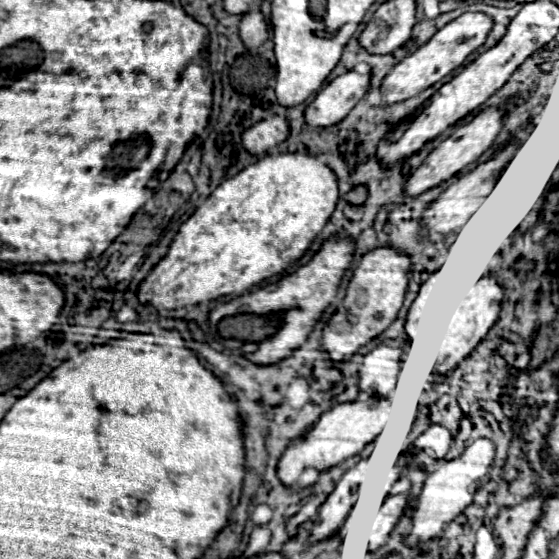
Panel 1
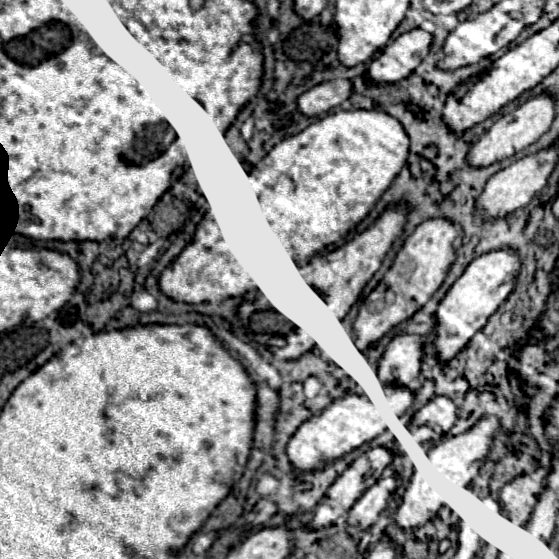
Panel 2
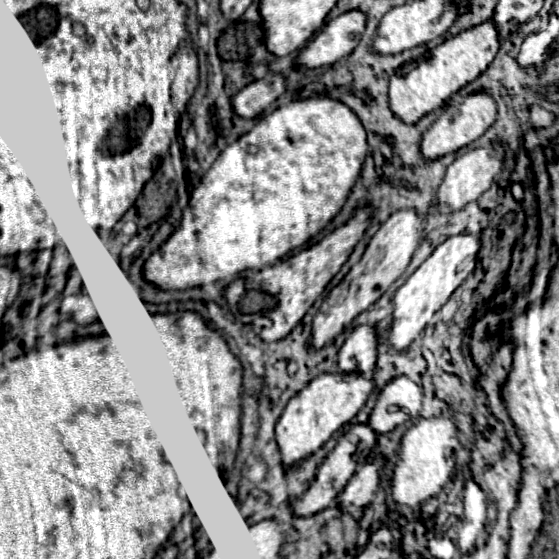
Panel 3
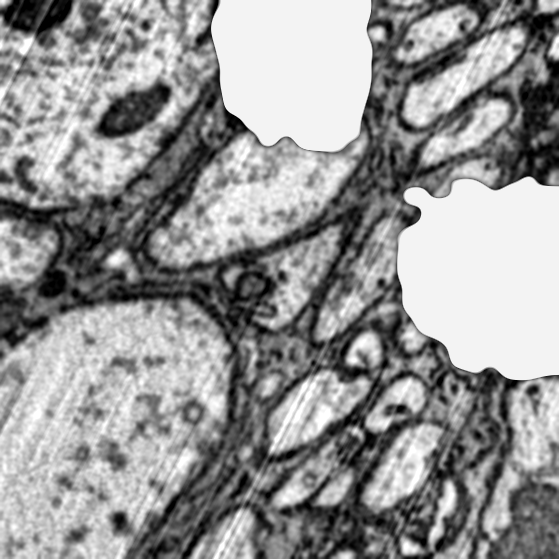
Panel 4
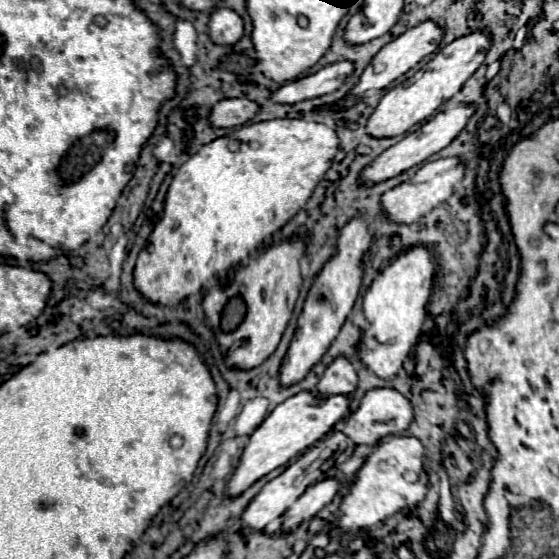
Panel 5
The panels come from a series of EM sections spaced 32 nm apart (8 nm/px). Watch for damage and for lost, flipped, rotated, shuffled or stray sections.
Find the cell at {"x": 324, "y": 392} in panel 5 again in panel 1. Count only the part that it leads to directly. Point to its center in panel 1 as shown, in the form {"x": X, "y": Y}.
{"x": 380, "y": 375}

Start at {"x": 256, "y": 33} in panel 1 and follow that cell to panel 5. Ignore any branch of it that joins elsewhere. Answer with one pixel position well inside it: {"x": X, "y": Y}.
{"x": 227, "y": 25}

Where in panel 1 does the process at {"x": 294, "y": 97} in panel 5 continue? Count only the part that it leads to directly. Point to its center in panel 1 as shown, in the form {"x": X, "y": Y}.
{"x": 342, "y": 96}

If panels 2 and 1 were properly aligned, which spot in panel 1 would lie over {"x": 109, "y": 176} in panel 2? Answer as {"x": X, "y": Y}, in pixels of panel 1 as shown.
{"x": 77, "y": 199}

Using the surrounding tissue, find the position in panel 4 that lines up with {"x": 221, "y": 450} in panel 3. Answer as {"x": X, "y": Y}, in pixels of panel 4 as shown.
{"x": 213, "y": 427}

